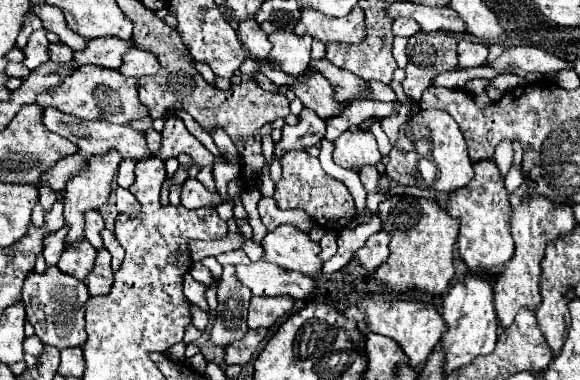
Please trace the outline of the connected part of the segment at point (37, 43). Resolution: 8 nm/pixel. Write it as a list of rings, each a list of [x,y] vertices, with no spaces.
[[[45,29],[35,31],[35,33],[29,37],[27,45],[21,49],[23,55],[25,55],[23,65],[25,65],[27,69],[31,69],[31,71],[33,71],[35,67],[43,65],[45,59],[47,59],[47,45],[49,45],[49,41],[47,41],[47,37],[45,37]]]

